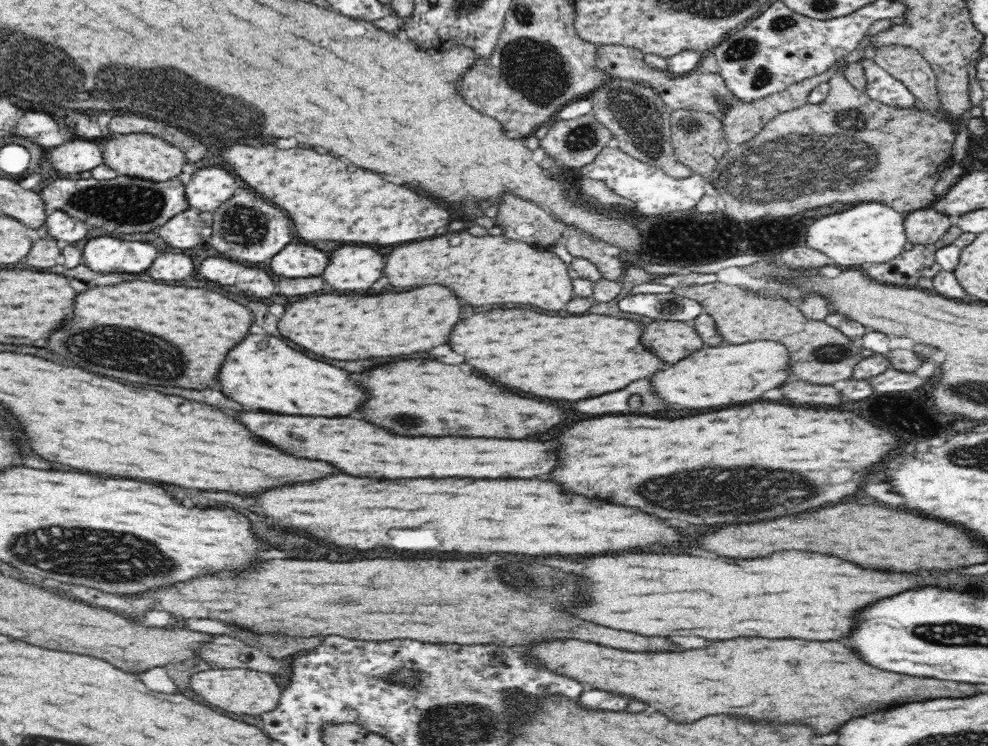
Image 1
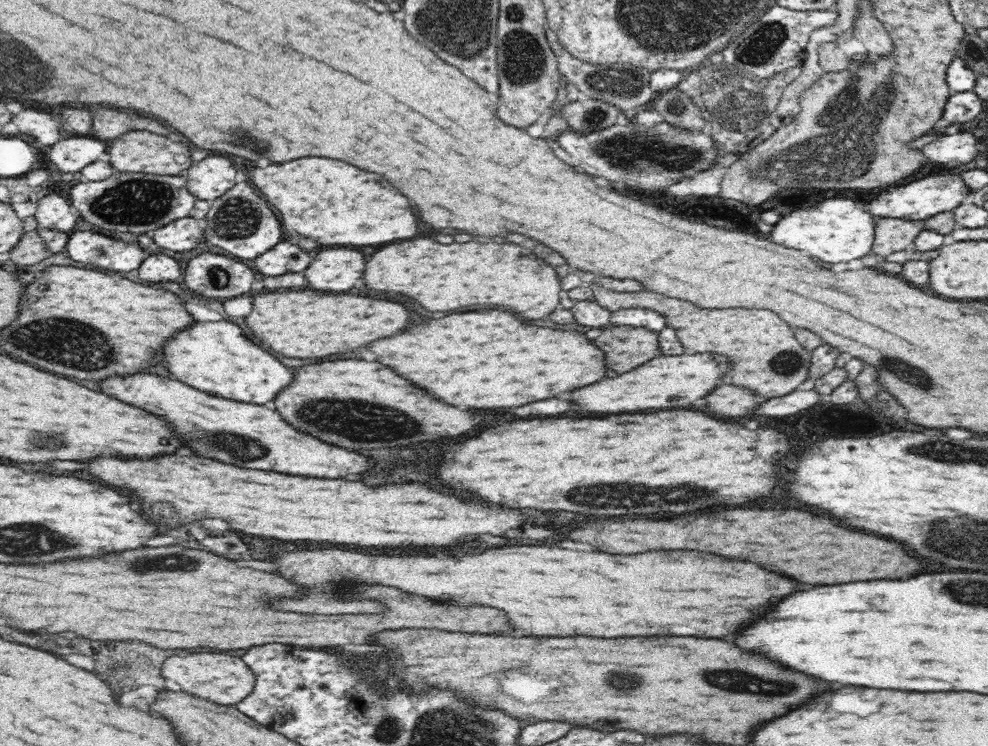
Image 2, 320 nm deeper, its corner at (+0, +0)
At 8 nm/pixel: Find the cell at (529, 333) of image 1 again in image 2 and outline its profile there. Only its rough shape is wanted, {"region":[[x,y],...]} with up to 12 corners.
{"region":[[500,310],[372,342],[446,404],[516,408],[614,376],[582,334]]}

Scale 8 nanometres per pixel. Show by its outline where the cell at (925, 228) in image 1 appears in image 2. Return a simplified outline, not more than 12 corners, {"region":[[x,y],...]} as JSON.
{"region":[[877,218],[870,254],[912,247],[922,221]]}

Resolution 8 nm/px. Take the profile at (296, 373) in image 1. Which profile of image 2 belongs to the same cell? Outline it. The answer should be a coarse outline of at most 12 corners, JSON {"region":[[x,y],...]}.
{"region":[[226,320],[196,322],[164,344],[184,384],[264,404],[290,368]]}

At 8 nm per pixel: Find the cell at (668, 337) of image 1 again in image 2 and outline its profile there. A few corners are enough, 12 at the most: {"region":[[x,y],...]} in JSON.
{"region":[[610,325],[592,334],[606,368],[628,372],[660,357],[657,333]]}

